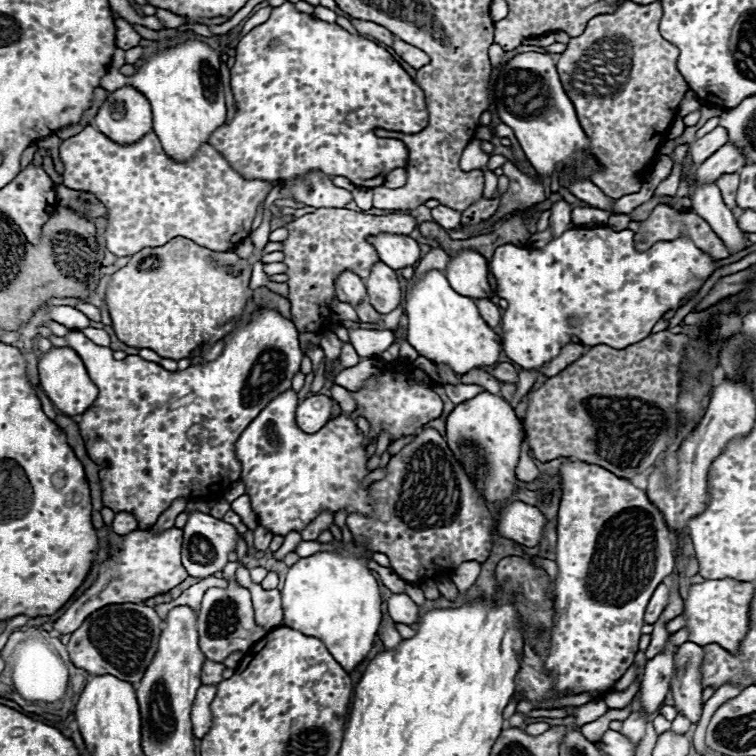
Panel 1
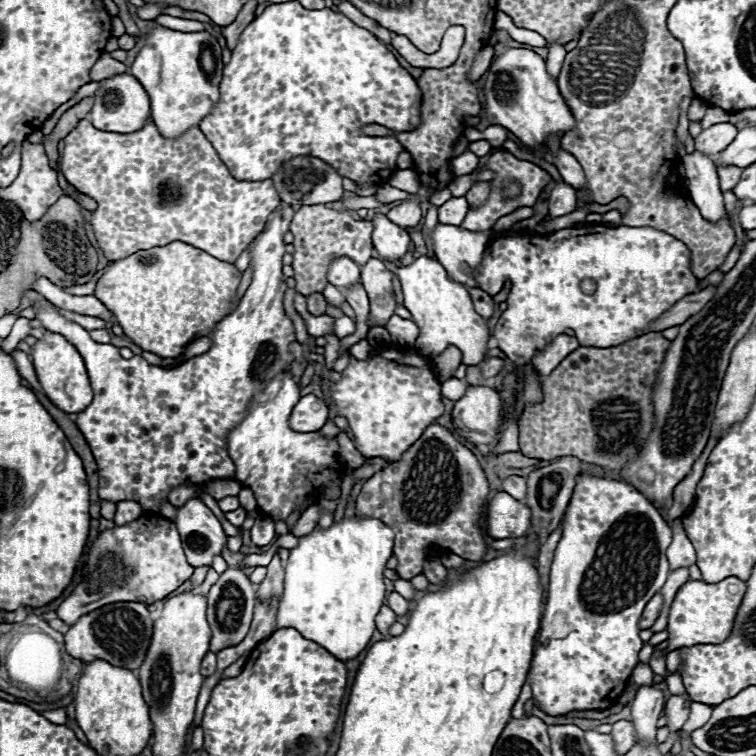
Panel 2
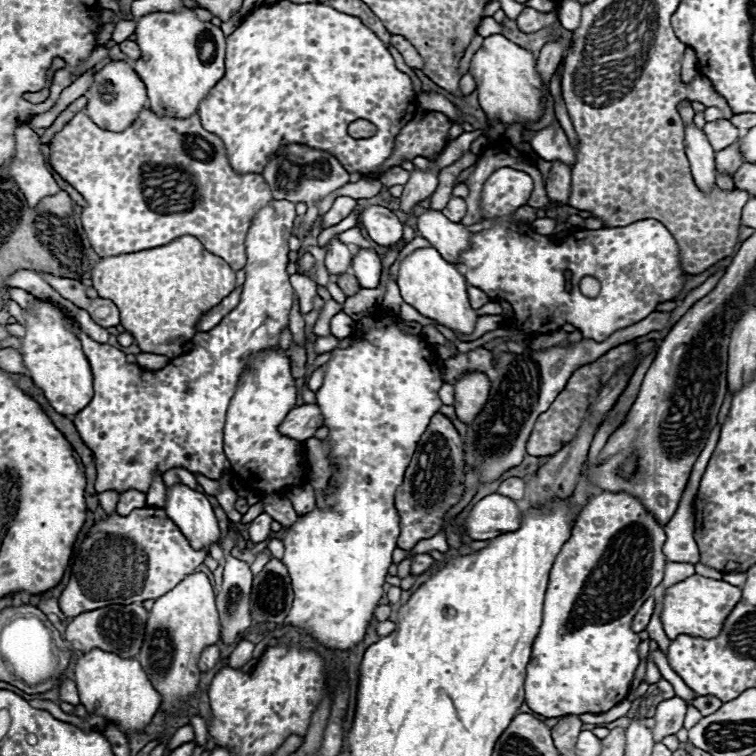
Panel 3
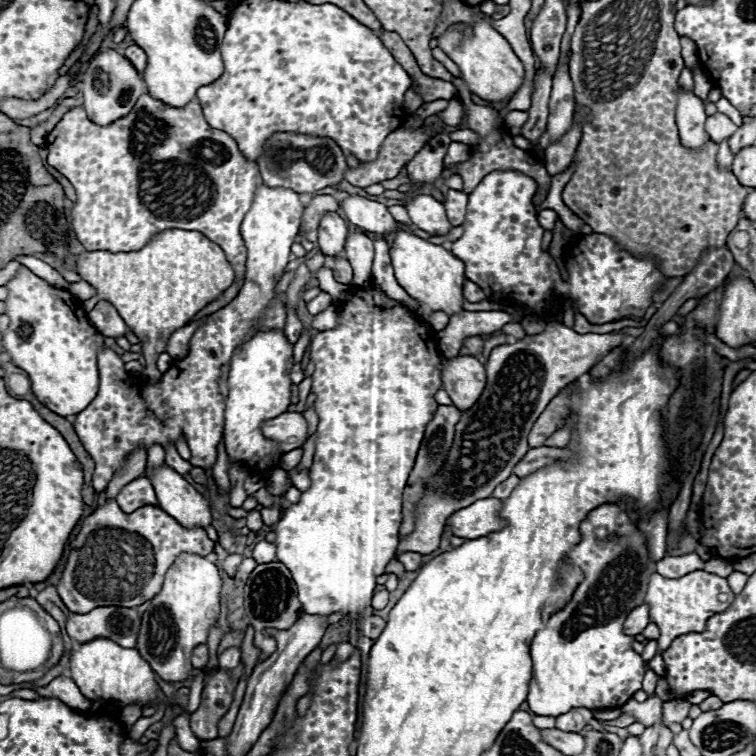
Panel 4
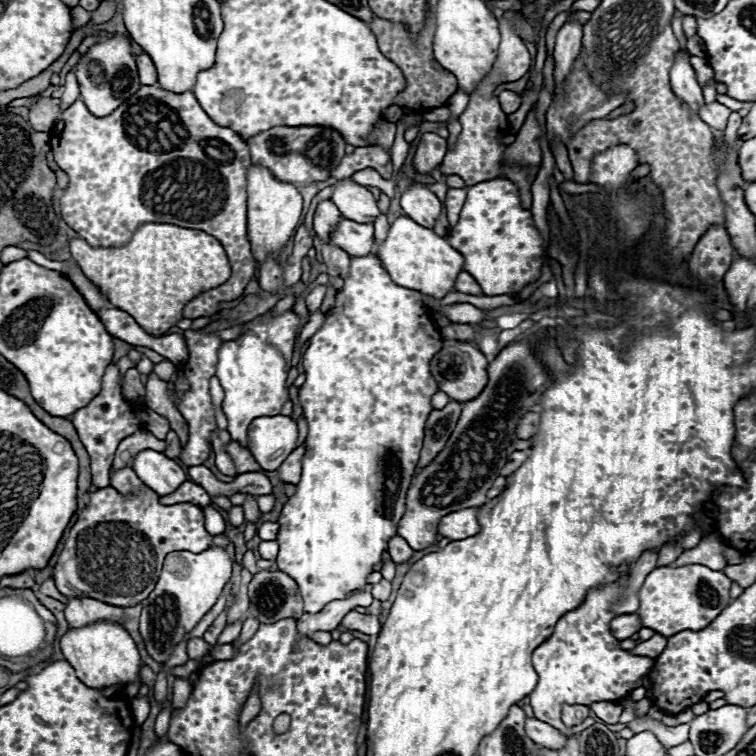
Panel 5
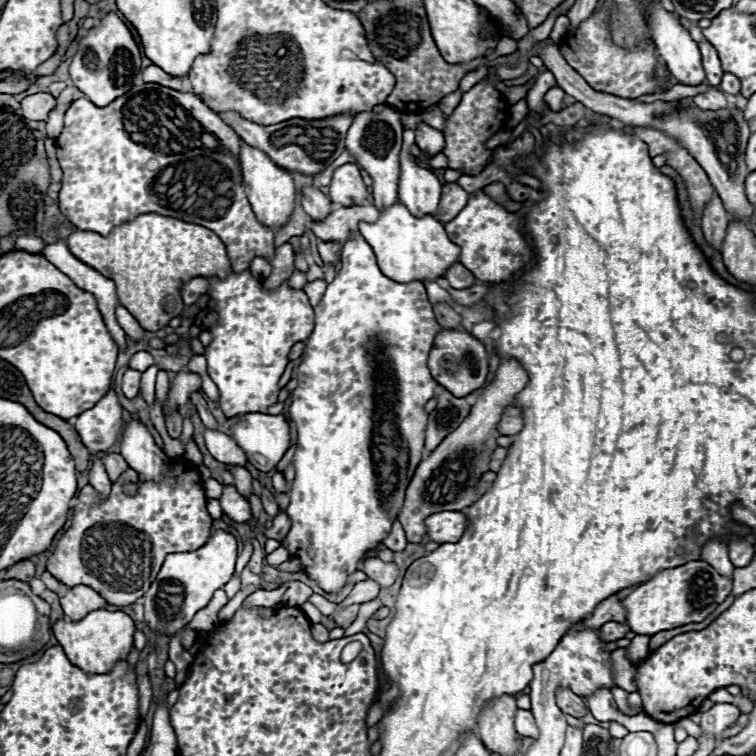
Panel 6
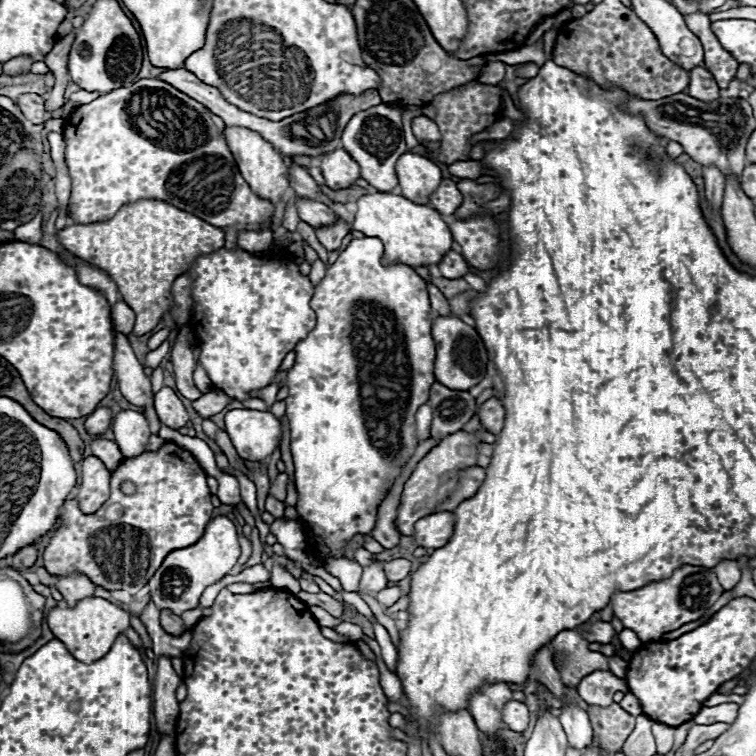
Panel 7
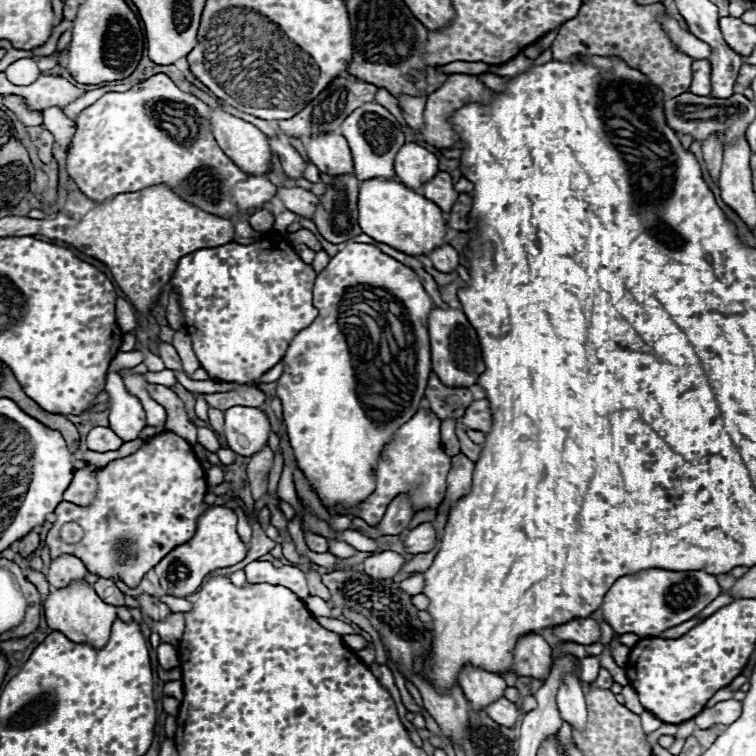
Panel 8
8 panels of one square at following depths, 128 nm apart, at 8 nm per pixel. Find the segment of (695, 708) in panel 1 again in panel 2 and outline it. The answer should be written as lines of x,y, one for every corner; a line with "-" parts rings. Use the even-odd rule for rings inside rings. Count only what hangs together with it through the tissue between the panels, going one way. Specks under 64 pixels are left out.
682,648
668,652
668,656
666,656
668,670
682,670
682,664
684,664
684,660
682,660
-
670,696
668,698
664,714
670,716
670,722
668,722
670,730
680,730
684,726
684,722
688,720
690,704
692,704
692,700
688,696

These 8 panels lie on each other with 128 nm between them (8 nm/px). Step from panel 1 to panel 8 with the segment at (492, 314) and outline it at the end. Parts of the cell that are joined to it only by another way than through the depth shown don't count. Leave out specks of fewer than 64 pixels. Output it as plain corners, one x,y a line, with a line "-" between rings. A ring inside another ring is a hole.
444,244
444,246
436,248
434,252
430,252
428,258
432,260
434,268
440,270
440,272
454,272
456,266
460,264
460,262
458,262
458,260
460,260
458,252
456,252
452,246
448,246
448,244

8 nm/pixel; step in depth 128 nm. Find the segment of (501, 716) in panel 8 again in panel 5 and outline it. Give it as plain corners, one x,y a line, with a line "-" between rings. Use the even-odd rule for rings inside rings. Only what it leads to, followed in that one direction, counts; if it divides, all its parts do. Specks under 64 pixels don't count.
536,718
526,720
526,734
540,746
550,750
562,750
568,744
568,736
564,736
560,730
552,728
546,722
540,722

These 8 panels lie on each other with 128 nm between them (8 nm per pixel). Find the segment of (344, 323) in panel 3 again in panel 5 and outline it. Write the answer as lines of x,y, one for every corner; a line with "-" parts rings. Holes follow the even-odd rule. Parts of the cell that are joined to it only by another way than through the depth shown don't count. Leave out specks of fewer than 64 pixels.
314,312
312,316
310,316
310,320
306,322
306,326
302,328
302,334
300,334
300,344
304,344
320,326
324,324
324,314
322,312

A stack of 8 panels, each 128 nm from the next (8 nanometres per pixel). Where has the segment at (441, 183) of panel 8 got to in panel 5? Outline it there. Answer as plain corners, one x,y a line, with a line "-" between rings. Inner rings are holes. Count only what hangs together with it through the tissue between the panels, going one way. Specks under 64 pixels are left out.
450,188
446,194
446,212
448,212
448,222
454,226
458,222
460,210
466,202
466,188

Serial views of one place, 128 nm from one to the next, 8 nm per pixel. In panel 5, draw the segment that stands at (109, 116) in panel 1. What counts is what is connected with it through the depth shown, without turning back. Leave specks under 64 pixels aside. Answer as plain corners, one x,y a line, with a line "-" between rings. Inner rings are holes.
110,36
102,42
94,44
76,64
76,78
80,84
80,94
86,108
96,116
104,118
110,116
120,104
124,104
138,88
138,70
136,58
132,54
130,42
124,36

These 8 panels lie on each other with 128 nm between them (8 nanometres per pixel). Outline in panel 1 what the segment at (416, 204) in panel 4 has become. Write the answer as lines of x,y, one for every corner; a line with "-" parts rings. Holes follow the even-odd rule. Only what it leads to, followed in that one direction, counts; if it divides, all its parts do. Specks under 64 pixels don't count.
462,250
458,256
452,256
446,278
456,292
472,300
488,300
492,296
488,284
488,262
478,252

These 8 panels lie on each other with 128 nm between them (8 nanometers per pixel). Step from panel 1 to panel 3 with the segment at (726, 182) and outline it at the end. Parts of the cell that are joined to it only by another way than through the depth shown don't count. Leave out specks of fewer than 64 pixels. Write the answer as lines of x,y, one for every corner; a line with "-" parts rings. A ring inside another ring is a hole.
736,144
716,152
716,168
718,168
718,172
734,176
736,168
740,168
740,164
744,164
744,158
740,156
740,150
736,148

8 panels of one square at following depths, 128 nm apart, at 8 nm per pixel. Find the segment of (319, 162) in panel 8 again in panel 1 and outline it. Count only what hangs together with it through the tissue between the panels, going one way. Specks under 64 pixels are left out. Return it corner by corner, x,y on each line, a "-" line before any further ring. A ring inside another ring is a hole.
380,234
372,238
378,256
392,270
414,266
420,260
420,246
410,236
388,236

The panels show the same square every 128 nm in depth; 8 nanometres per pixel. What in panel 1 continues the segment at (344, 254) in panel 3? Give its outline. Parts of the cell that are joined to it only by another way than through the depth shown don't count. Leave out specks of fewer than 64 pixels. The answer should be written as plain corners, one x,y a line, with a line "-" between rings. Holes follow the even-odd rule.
342,272
336,280
336,296
340,302
358,306
366,300
366,284
352,272

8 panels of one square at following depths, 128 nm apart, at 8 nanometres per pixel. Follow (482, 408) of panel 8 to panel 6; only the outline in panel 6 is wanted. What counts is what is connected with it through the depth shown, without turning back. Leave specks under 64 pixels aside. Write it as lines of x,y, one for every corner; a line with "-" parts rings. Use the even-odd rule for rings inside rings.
508,408
508,412
504,412
502,420
500,420
500,432
504,436
514,436
524,428
524,420
522,420
522,410
520,408

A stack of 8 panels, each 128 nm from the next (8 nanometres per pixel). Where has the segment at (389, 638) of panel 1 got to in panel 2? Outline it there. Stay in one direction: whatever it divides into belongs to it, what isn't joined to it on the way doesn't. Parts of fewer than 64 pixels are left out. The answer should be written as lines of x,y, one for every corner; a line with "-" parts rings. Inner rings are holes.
382,606
380,614
376,616
376,628
380,630
380,634
382,634
384,638
390,638
388,628
390,628
394,622
396,622
396,614
394,614
388,606

